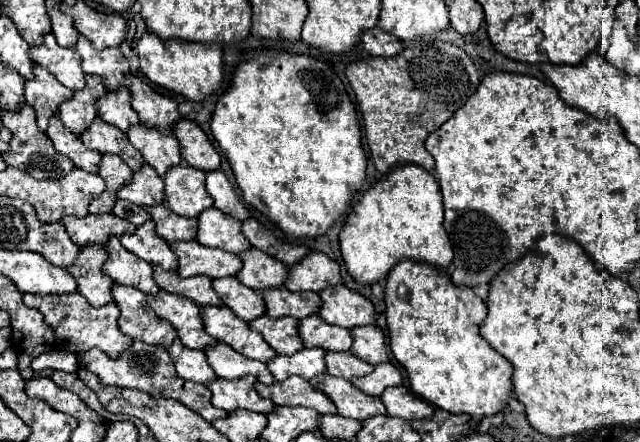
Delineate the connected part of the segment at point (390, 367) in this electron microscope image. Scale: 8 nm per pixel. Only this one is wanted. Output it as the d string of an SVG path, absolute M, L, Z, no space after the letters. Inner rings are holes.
M383 363L377 365L375 371L371 375L365 377L357 377L351 381L355 387L359 387L361 391L365 391L367 395L381 395L387 387L397 387L403 383L399 369L393 363Z

